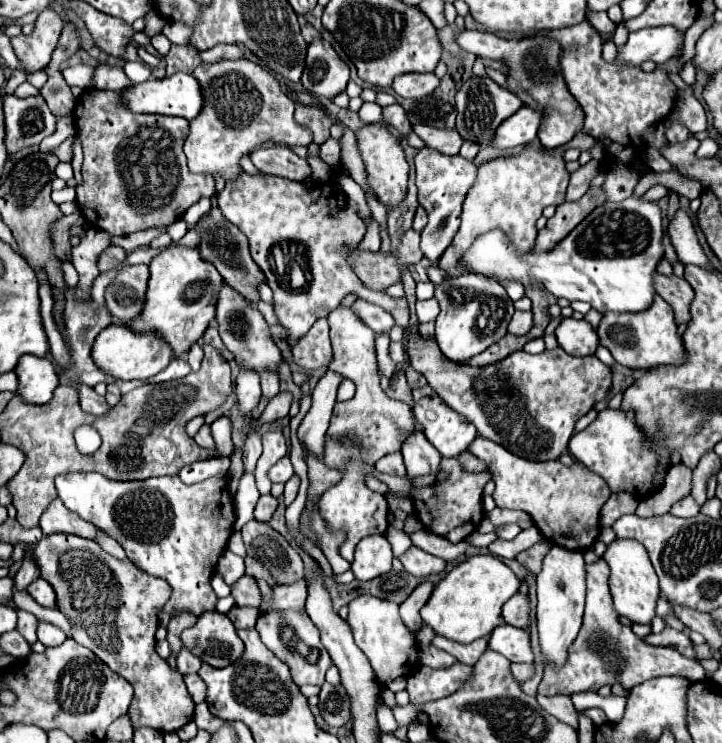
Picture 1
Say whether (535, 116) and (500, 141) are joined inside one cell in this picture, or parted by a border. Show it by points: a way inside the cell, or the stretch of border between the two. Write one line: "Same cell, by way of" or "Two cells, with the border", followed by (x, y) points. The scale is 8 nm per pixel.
Same cell, by way of (517, 128)

